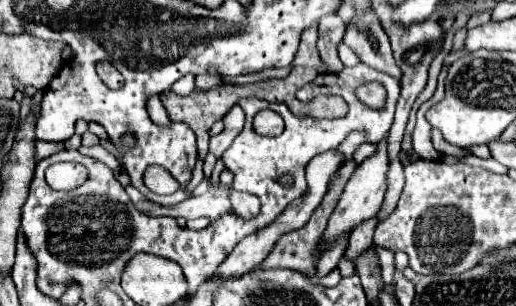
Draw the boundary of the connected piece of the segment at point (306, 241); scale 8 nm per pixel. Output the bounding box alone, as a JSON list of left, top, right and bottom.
[256,161,354,275]

